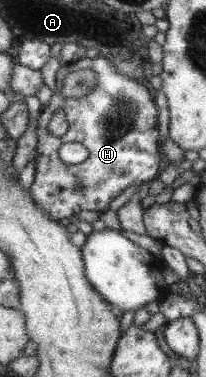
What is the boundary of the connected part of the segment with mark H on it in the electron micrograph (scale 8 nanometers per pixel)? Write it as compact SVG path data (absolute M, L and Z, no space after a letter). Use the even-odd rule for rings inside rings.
M98 56L94 59L93 69L97 75L97 85L93 93L80 98L64 98L60 95L61 82L71 71L70 65L59 68L56 73L56 85L50 101L38 116L35 147L35 173L32 184L30 184L30 198L34 204L46 212L52 220L59 220L62 217L76 215L79 211L104 212L108 204L115 197L118 197L129 185L138 185L142 181L152 180L160 169L160 162L163 160L158 153L158 107L153 101L154 91L150 89L146 81L137 81L129 78L128 75L115 71L112 64ZM54 110L64 110L67 123L66 132L61 136L54 136L48 132L48 121ZM76 142L82 144L87 151L87 159L77 165L67 165L58 158L58 147L62 143Z

